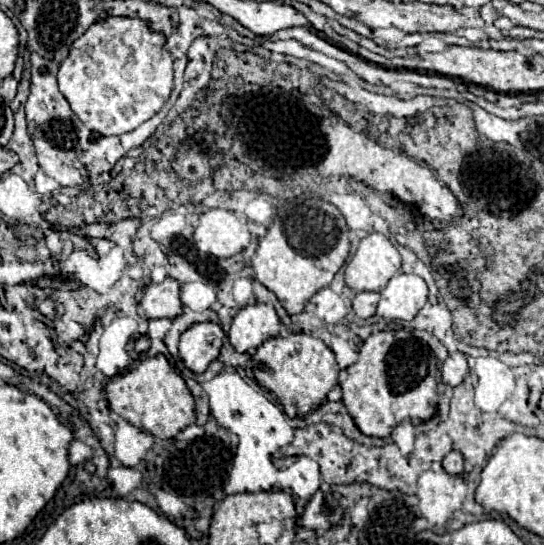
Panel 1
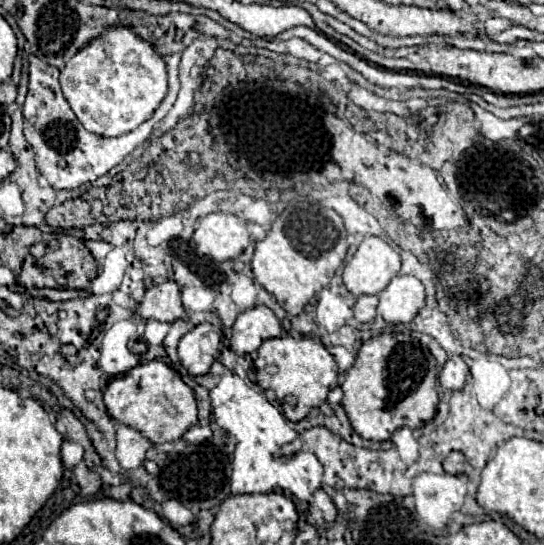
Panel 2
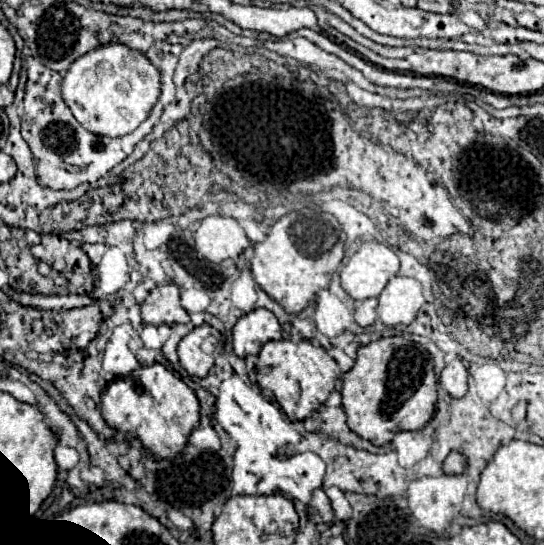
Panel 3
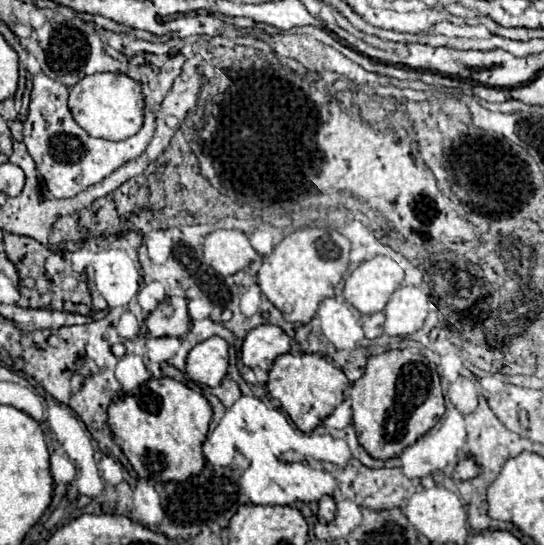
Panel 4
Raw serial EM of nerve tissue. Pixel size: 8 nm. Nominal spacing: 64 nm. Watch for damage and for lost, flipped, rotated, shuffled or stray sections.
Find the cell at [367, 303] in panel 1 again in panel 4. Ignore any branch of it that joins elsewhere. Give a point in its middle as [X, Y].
[373, 324]

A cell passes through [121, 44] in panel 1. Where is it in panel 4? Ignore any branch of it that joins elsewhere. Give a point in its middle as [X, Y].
[110, 106]

